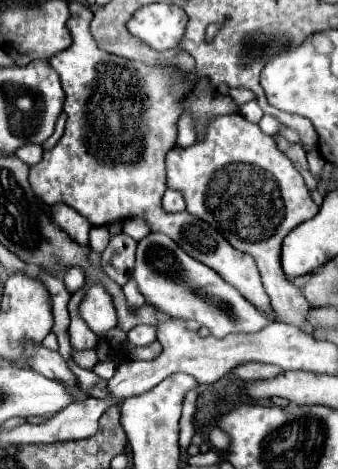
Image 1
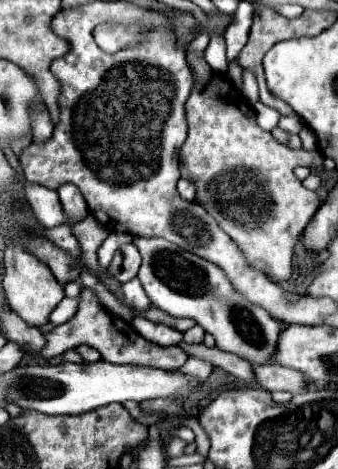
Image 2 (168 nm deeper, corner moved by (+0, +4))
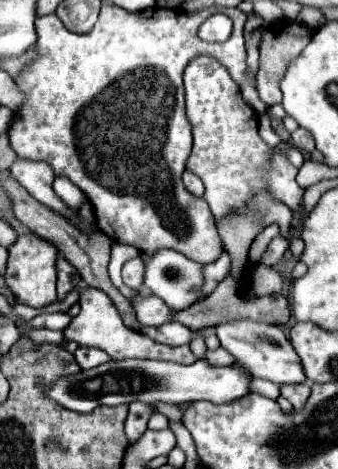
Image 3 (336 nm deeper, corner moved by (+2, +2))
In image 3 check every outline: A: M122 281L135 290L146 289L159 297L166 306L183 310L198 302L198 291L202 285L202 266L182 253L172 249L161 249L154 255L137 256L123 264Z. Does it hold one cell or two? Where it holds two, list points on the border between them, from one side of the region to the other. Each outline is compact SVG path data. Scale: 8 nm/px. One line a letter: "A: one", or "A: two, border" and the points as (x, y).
A: two, border (142, 256), (144, 272), (144, 288)

